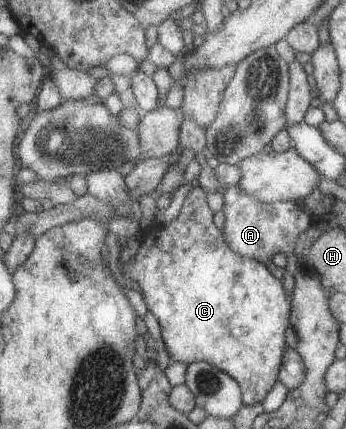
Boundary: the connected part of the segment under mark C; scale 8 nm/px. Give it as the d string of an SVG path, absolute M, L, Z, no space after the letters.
M195 187L191 189L184 197L181 208L177 216L170 221L168 224L144 224L138 230L139 234L139 246L138 251L129 258L126 262L117 262L117 269L123 278L127 278L139 286L140 295L145 303L146 308L151 312L151 314L157 320L159 325L159 334L163 342L163 346L167 355L169 356L169 363L179 362L179 364L191 364L192 362L207 362L211 364L213 368L225 372L229 378L233 378L237 382L240 391L242 392L241 402L243 405L257 404L261 402L265 395L271 390L271 386L278 381L277 372L281 368L281 352L285 348L285 328L289 326L289 302L290 297L283 291L283 284L281 281L277 280L275 276L271 275L267 268L261 264L258 260L253 260L252 258L245 258L245 256L239 256L235 252L229 250L229 246L225 244L223 240L223 235L221 234L221 229L215 226L213 222L213 212L209 210L207 206L207 196L206 191L201 187Z

